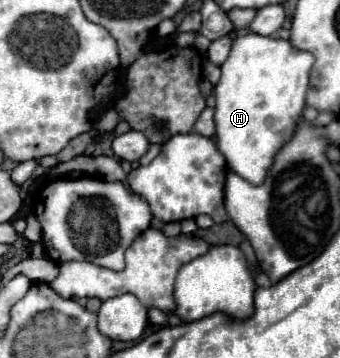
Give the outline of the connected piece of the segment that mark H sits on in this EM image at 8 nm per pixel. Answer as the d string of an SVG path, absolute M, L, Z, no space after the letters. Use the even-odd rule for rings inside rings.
M254 31L234 37L230 55L220 67L222 75L214 89L216 143L230 171L254 185L264 181L264 173L268 173L276 149L292 137L296 121L302 117L312 63L312 53L296 49L286 39L274 39Z

